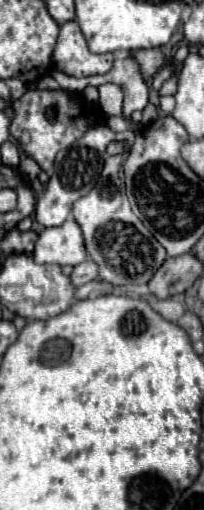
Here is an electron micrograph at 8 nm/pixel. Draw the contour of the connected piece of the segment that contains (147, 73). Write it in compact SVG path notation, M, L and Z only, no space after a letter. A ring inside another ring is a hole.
M144 49L144 51L134 51L130 53L132 59L136 59L136 63L140 63L140 73L144 75L144 79L154 77L154 73L158 69L164 67L166 57L160 49Z

